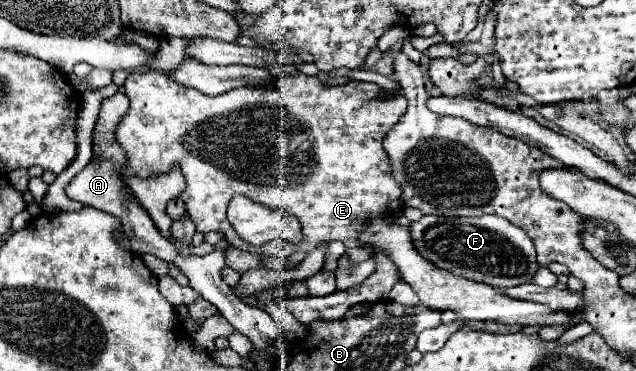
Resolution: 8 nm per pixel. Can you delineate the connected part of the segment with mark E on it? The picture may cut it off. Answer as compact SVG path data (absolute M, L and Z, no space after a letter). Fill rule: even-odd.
M144 72L128 74L124 82L124 94L130 98L130 110L118 126L118 142L128 154L128 172L140 178L150 178L168 172L174 164L182 168L186 178L186 190L180 194L188 206L188 216L196 224L196 230L206 234L210 230L224 232L230 246L264 256L288 258L294 252L310 252L320 244L340 240L346 248L370 248L372 254L384 252L398 268L404 282L420 296L420 302L432 310L452 310L468 320L498 320L504 324L522 326L554 326L566 324L572 314L550 312L544 304L514 300L504 292L488 284L480 284L448 270L440 270L432 262L420 256L414 248L410 230L396 224L388 214L392 200L402 196L400 184L392 176L390 160L382 148L386 132L406 112L406 98L402 94L386 94L380 86L370 82L350 80L344 86L328 86L316 76L276 74L272 88L236 88L220 96L206 96L196 88L186 88L172 82L166 74ZM234 194L242 194L254 202L260 202L274 210L286 210L294 214L302 226L304 240L296 246L292 242L274 240L262 246L252 246L240 240L236 230L226 218L226 208Z

